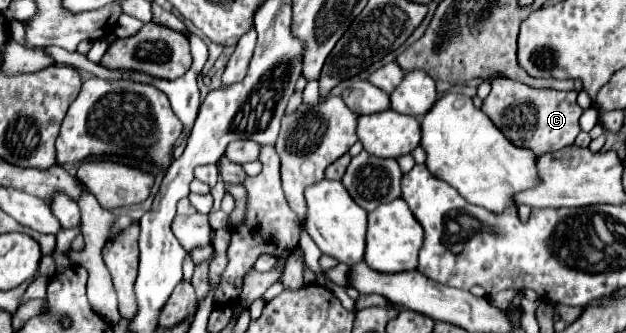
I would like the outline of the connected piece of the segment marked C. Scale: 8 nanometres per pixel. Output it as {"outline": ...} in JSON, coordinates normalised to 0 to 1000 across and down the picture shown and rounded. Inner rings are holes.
{"outline":[[[800,225],[784,237],[784,279],[772,303],[768,333],[797,381],[797,393],[826,441],[842,441],[855,465],[877,453],[893,453],[912,435],[922,411],[925,351],[931,327],[922,315],[919,273],[887,273],[887,267],[855,267],[823,237],[807,237]]]}

